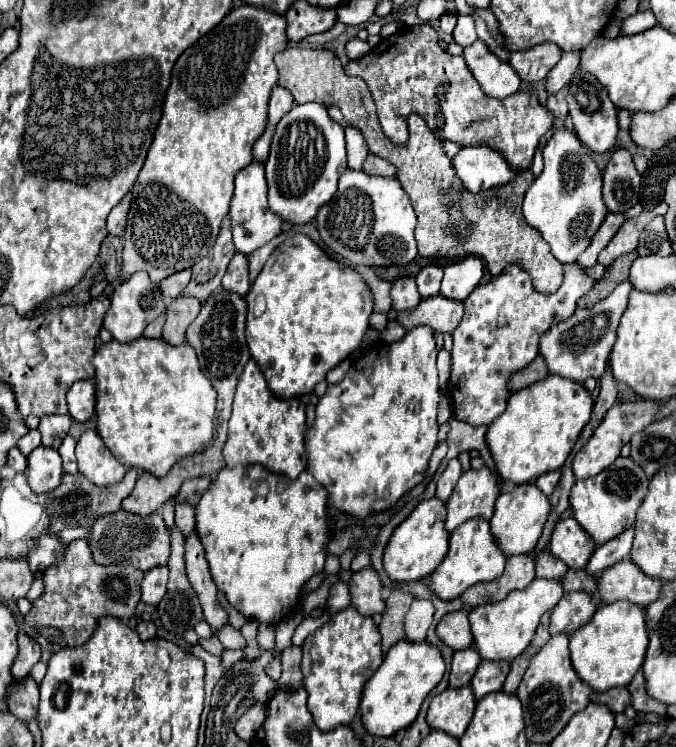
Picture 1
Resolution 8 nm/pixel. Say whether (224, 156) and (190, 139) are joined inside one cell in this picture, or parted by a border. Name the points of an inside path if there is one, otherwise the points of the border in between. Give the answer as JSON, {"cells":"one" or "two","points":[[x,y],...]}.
{"cells":"one","points":[[213,139],[204,143]]}

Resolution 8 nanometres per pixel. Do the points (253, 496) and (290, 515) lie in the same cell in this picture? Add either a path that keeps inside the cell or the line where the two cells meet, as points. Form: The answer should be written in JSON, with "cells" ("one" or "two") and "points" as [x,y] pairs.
{"cells":"one","points":[[246,500],[248,507]]}

